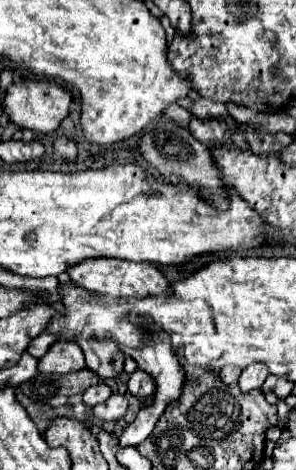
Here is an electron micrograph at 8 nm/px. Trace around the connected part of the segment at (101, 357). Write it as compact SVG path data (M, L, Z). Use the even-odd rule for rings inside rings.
M78 341L78 345L82 347L84 355L86 355L86 365L100 375L100 379L116 379L122 369L124 369L124 353L116 347L116 343L112 341Z

